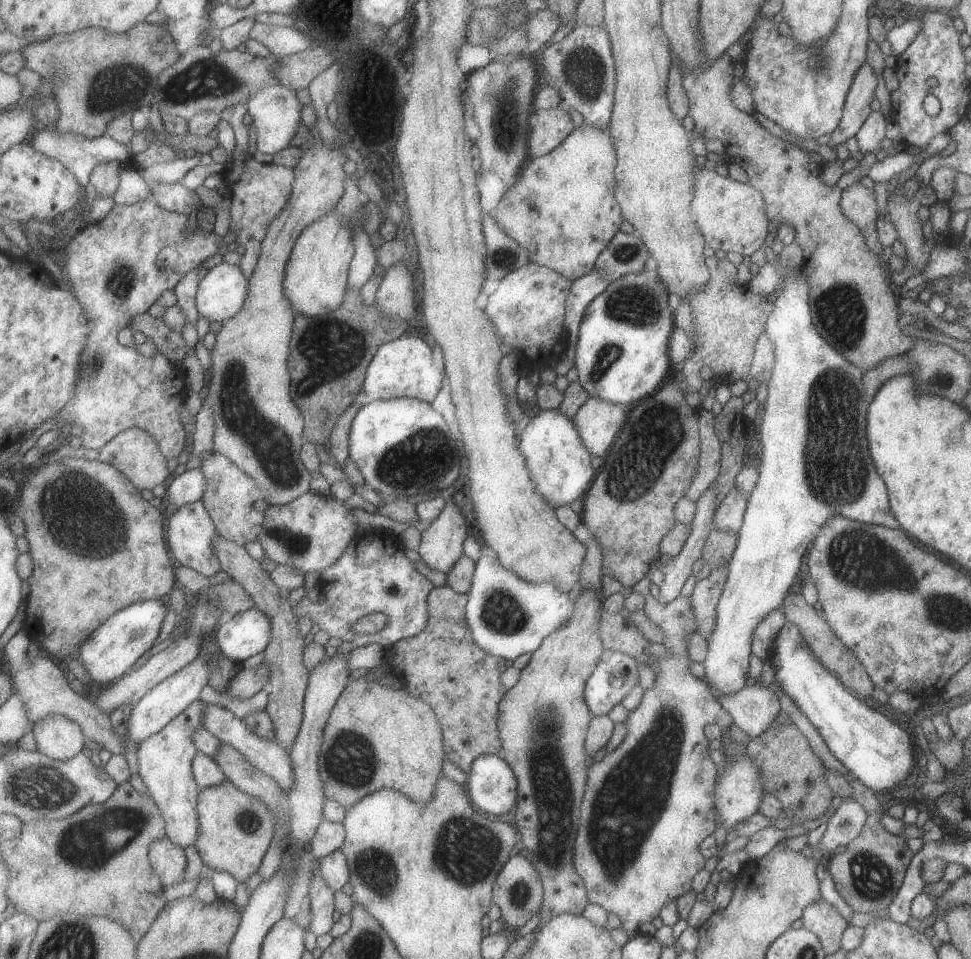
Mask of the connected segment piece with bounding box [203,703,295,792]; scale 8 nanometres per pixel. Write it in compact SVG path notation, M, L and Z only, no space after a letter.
M208 704L204 706L204 727L209 729L220 741L230 744L242 752L253 766L271 775L282 786L285 792L289 792L294 785L295 773L291 758L291 753L286 751L284 745L275 739L267 740L266 738L257 736L248 729L247 723L242 718L238 718L227 708L218 706L217 704Z

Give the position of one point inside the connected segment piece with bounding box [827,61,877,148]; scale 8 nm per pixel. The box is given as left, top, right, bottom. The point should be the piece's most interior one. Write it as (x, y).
(856, 107)

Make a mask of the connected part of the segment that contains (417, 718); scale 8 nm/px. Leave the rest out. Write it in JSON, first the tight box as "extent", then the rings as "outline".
{"extent":[320,675,445,808],"outline":[[[371,675],[365,679],[359,677],[356,680],[351,681],[347,688],[343,691],[343,694],[339,697],[333,712],[331,713],[329,722],[324,730],[324,741],[320,752],[320,771],[324,782],[326,796],[329,799],[339,801],[345,808],[352,807],[357,804],[365,796],[377,792],[377,790],[383,790],[383,788],[397,788],[399,792],[405,793],[408,797],[411,797],[414,801],[417,801],[420,805],[426,805],[433,797],[437,788],[438,780],[441,778],[441,772],[443,772],[443,760],[445,760],[445,739],[442,724],[438,719],[436,710],[428,703],[411,696],[411,693],[407,688],[398,689],[393,688],[391,685],[386,685],[375,680],[375,676]]]}

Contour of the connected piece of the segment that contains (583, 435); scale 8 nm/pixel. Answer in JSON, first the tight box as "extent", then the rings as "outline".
{"extent":[571,397,627,456],"outline":[[[587,397],[571,420],[589,454],[601,456],[627,418],[627,406]]]}

